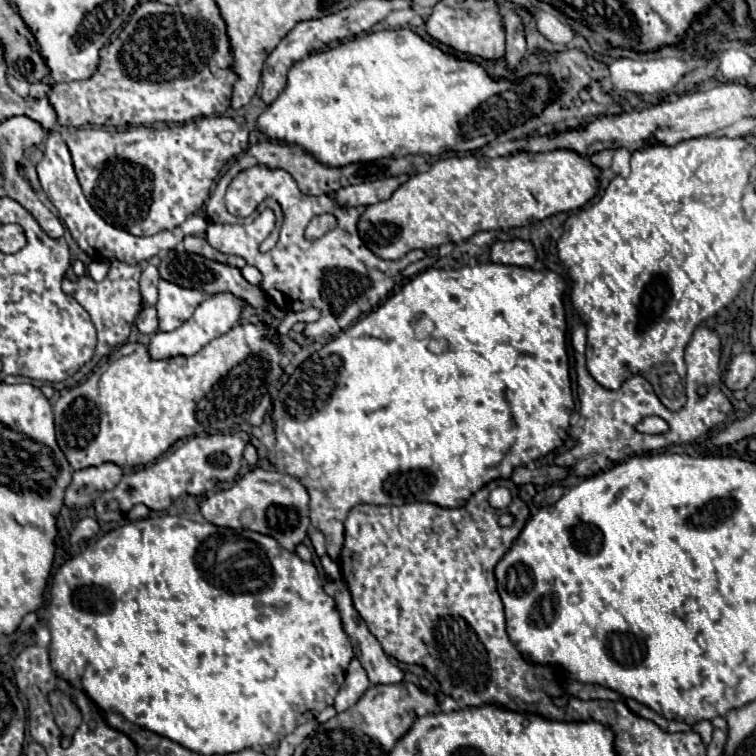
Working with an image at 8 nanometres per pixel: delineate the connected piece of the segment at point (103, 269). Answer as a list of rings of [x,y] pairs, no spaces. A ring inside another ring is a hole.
[[[94,260],[94,262],[88,266],[88,274],[90,274],[90,278],[94,278],[96,282],[104,280],[106,274],[108,274],[108,270],[110,270],[110,262],[108,262],[108,260]]]

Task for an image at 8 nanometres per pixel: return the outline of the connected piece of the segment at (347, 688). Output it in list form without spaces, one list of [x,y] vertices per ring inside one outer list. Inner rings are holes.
[[[352,660],[348,670],[346,670],[346,682],[340,688],[336,702],[334,702],[336,712],[344,712],[350,706],[354,706],[358,702],[358,698],[364,694],[364,690],[368,690],[368,686],[370,686],[370,682],[368,682],[364,668],[360,666],[360,662]]]

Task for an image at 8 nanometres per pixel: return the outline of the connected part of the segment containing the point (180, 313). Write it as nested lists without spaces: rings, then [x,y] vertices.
[[[162,280],[158,286],[158,318],[160,318],[160,332],[170,332],[182,326],[186,320],[192,318],[196,306],[204,300],[204,294],[196,288],[182,288],[168,280]]]

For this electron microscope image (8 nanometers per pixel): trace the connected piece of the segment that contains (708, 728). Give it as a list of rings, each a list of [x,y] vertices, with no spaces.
[[[698,722],[698,724],[692,726],[692,730],[694,730],[696,734],[700,734],[704,746],[710,744],[710,738],[712,738],[712,724],[710,724],[710,722]]]

